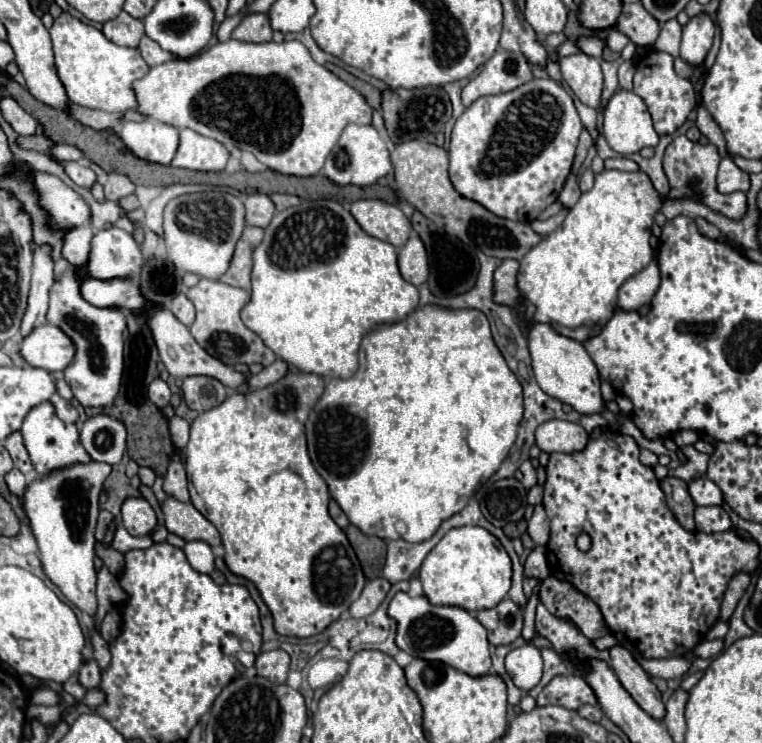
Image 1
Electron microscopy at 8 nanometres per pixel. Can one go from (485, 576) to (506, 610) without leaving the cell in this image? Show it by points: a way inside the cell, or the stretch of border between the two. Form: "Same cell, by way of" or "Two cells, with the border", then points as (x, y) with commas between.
Two cells, with the border (475, 613), (482, 611), (483, 609), (491, 609), (491, 607), (498, 605), (504, 598), (507, 597)

